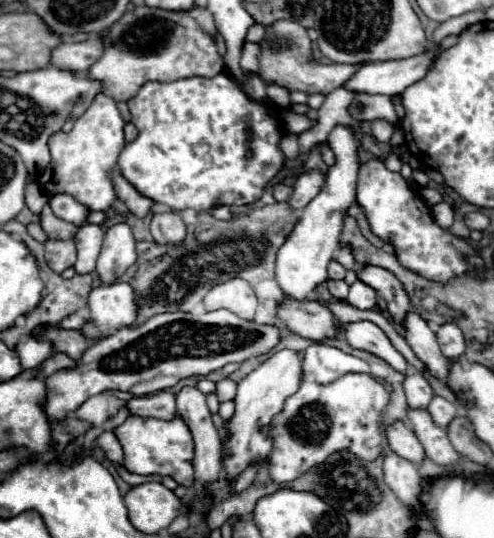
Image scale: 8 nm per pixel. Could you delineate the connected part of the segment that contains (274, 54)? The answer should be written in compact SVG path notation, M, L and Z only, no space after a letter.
M279 19L271 23L265 31L265 37L257 43L259 45L259 77L265 83L275 83L279 87L285 87L287 91L303 91L307 95L311 93L331 93L333 89L341 87L351 75L357 65L321 65L311 57L311 39L307 35L307 29L299 25L297 21Z

